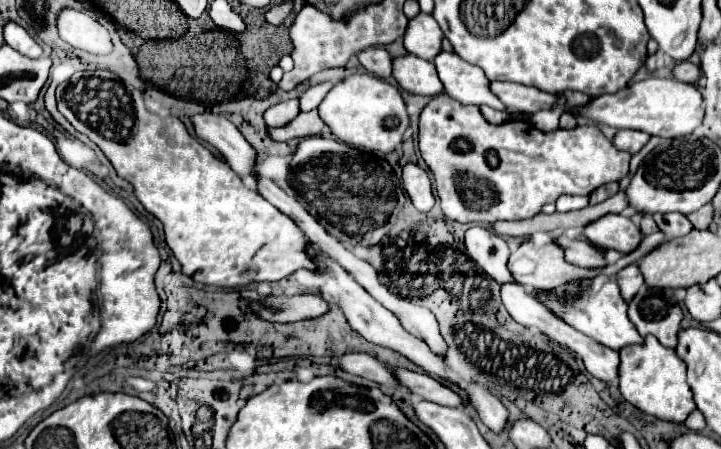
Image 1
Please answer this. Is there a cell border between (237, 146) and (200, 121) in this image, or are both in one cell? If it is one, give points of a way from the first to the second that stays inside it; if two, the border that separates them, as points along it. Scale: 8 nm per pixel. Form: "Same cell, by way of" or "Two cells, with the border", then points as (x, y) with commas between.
Same cell, by way of (234, 142)

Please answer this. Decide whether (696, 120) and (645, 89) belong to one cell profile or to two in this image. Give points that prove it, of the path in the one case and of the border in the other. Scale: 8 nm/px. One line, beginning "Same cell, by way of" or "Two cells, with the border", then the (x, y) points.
Same cell, by way of (669, 108)

